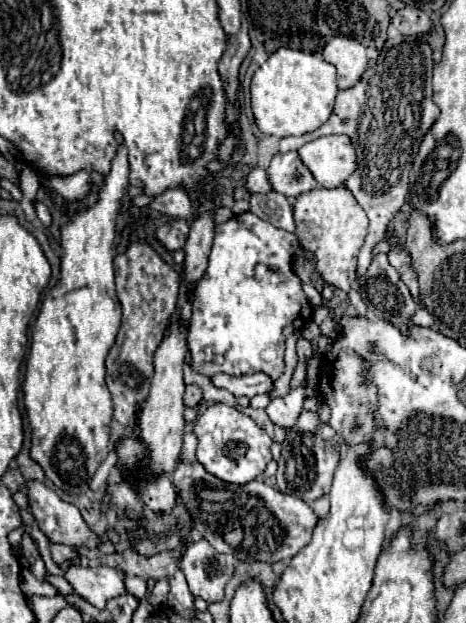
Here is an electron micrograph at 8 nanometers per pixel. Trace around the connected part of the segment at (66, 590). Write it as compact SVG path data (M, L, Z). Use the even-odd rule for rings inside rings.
M47 572L47 582L53 584L63 596L71 596L71 594L75 594L75 592L73 592L73 586L71 586L65 578L61 578L61 576L53 576L53 574Z

